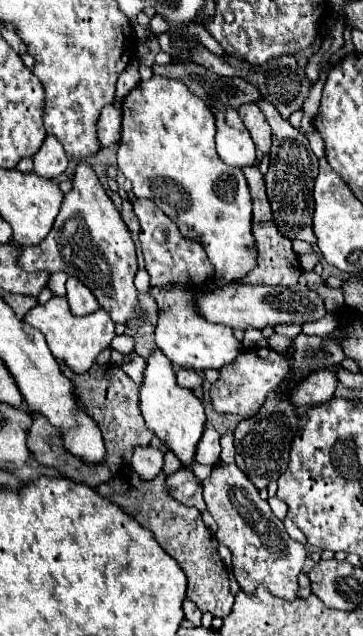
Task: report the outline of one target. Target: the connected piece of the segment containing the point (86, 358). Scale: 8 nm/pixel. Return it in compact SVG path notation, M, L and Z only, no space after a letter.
M54 296L46 304L38 304L36 308L32 308L26 314L24 322L38 328L46 336L48 348L52 350L54 358L66 360L66 364L78 374L86 372L94 364L96 356L102 350L110 348L110 342L116 338L116 322L102 308L90 316L72 316L66 298L60 296Z

